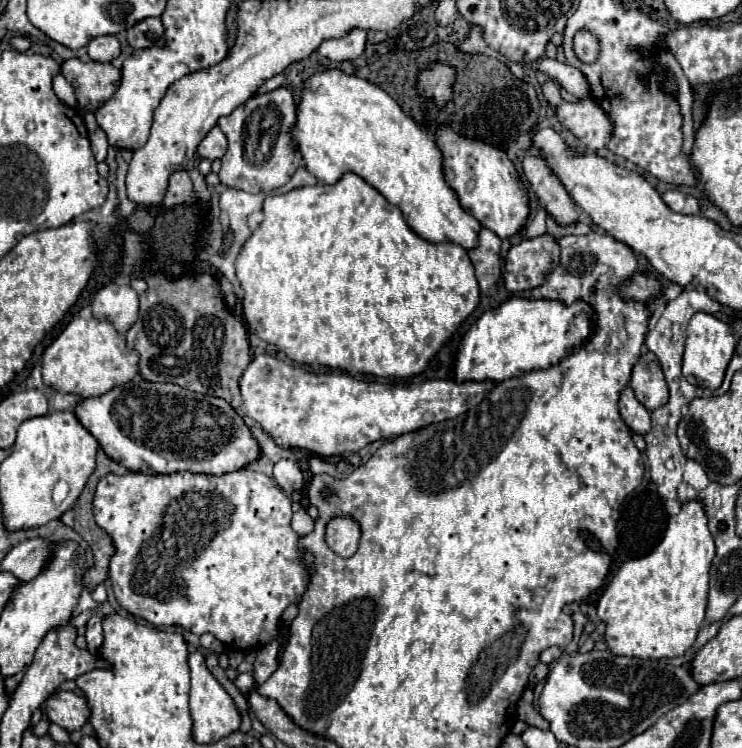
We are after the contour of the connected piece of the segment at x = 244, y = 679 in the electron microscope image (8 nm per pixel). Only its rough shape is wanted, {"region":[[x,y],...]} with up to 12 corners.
{"region":[[253,671],[239,673],[235,685],[247,693],[255,685]]}

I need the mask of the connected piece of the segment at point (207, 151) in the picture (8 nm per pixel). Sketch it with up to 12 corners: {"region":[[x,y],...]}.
{"region":[[213,127],[197,147],[209,161],[221,159],[227,151],[227,137]]}

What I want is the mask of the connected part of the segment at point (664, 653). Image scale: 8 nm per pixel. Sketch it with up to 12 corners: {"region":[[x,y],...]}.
{"region":[[701,499],[599,598],[611,653],[681,657],[715,541]]}

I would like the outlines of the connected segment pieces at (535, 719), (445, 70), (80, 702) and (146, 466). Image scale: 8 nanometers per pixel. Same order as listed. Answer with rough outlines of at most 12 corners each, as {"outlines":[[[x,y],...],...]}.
{"outlines":[[[531,689],[521,695],[517,717],[543,731],[547,721],[533,707]],[[435,63],[419,77],[421,93],[437,105],[451,99],[455,71]],[[53,693],[47,699],[51,723],[81,731],[91,709],[83,695]],[[135,377],[81,399],[107,457],[223,475],[259,457],[227,401]]]}

